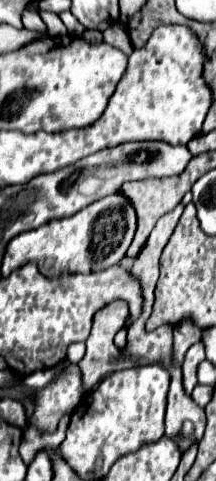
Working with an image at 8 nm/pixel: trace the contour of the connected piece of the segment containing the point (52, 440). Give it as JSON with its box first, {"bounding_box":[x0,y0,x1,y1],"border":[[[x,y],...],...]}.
{"bounding_box":[21,416,69,464],"border":[[[69,416],[65,420],[61,420],[59,430],[55,430],[53,434],[39,434],[35,428],[29,428],[29,432],[23,434],[23,442],[21,442],[21,458],[29,464],[37,452],[45,446],[59,446],[59,442],[65,438],[65,430],[67,430],[67,422]]]}

